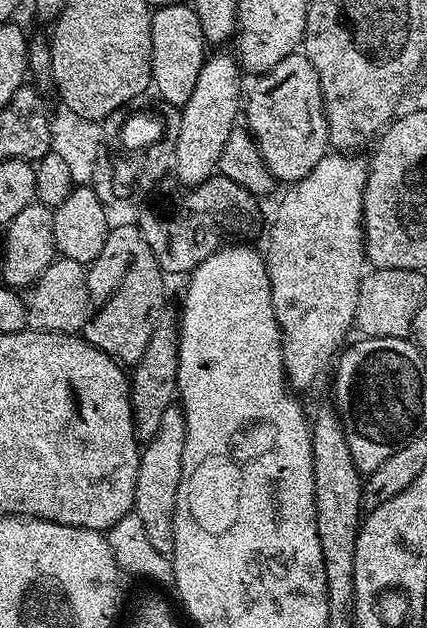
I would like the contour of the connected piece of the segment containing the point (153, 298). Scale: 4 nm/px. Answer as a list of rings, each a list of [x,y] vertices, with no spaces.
[[[152,256],[148,262],[134,258],[130,272],[116,298],[100,306],[100,312],[91,309],[88,320],[82,325],[81,337],[120,363],[138,362],[140,356],[144,356],[144,347],[147,346],[163,310],[167,309],[165,281],[167,282],[167,279],[156,256]]]

